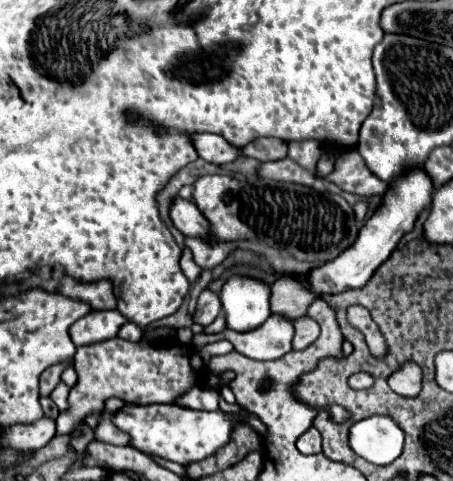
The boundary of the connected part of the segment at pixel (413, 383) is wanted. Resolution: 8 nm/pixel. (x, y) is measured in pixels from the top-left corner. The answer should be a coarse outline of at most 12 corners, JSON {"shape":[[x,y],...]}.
{"shape":[[406,362],[388,378],[397,394],[415,397],[422,370]]}

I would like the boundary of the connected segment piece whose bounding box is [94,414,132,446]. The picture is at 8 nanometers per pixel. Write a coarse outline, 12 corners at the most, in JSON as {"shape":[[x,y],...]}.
{"shape":[[108,414],[94,430],[96,440],[114,446],[132,446],[126,432],[120,432]]}

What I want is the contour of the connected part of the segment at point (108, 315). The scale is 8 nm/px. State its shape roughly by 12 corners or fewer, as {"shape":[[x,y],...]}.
{"shape":[[118,310],[88,312],[70,326],[76,346],[114,338],[124,316]]}

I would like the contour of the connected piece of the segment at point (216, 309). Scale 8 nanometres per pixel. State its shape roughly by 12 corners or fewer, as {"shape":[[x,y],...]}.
{"shape":[[204,290],[198,298],[194,324],[208,326],[222,312],[218,296]]}

